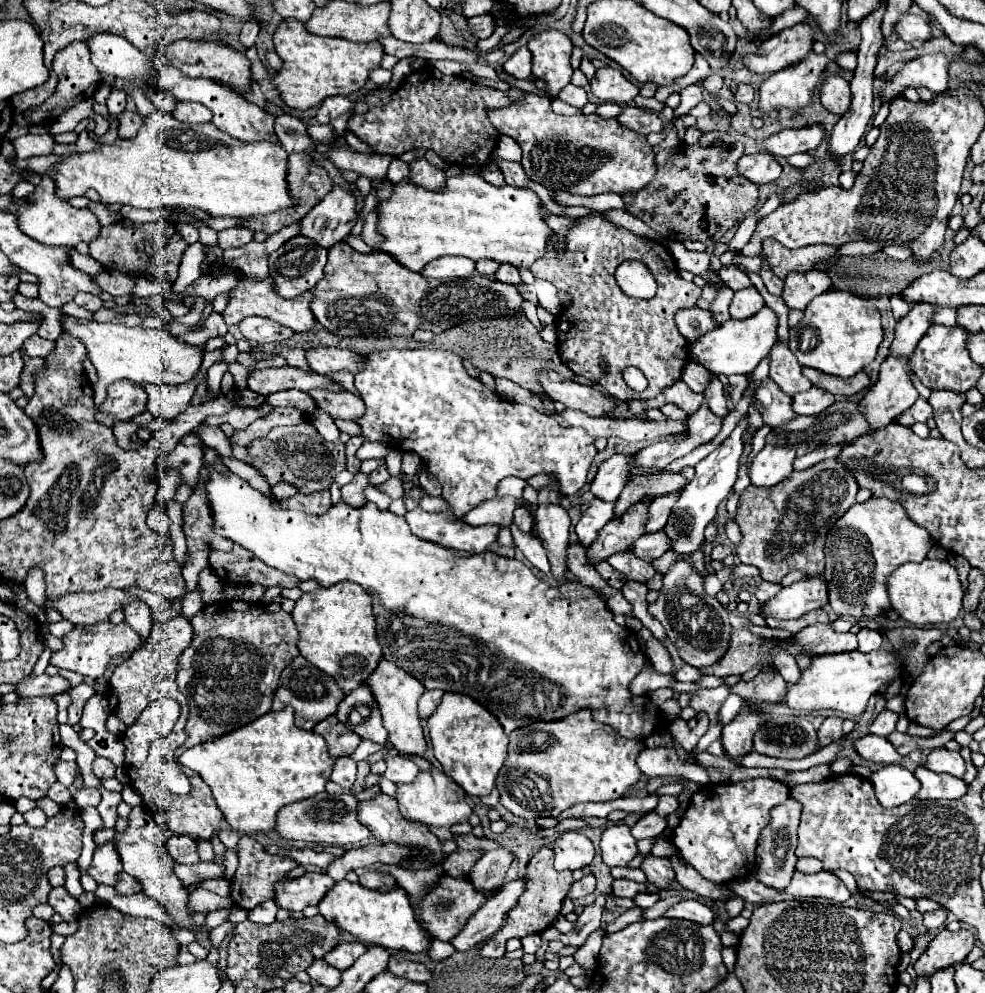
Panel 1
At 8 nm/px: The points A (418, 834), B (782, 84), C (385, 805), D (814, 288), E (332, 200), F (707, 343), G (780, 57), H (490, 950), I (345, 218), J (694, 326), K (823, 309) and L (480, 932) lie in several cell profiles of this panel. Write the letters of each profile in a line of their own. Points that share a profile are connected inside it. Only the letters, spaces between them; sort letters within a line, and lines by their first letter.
A C
B
D
E I
F
G
H
J
K
L

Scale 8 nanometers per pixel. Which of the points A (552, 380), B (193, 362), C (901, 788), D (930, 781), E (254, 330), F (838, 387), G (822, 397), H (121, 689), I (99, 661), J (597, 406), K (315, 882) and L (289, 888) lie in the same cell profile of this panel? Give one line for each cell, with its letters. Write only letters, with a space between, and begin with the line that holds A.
A J
B
C
D
E
F
G
H
I
K L

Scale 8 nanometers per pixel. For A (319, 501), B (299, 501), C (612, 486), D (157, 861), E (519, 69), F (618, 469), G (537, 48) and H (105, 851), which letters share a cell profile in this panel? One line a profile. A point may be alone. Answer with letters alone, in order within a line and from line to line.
A B
C F
D
E
G
H

